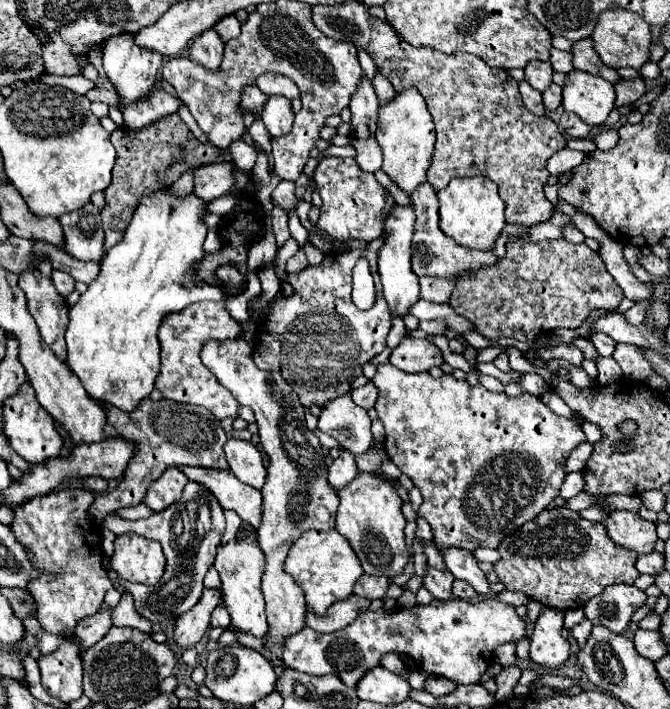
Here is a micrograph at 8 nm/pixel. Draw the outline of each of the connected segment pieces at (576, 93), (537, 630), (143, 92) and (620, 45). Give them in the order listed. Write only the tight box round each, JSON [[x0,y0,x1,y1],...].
[[562,71,614,125],[530,607,570,669],[102,33,162,111],[590,9,650,69]]

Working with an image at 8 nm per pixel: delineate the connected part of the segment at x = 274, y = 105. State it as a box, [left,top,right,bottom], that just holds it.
[260,97,294,137]

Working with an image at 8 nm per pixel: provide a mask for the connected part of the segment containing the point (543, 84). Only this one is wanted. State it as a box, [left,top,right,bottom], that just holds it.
[524,61,552,91]

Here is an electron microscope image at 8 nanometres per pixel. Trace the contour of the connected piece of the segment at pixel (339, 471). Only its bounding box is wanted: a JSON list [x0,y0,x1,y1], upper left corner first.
[328,447,358,489]

